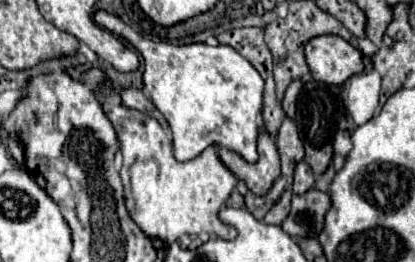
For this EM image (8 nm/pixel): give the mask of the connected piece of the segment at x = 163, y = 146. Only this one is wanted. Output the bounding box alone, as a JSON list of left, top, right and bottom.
[102,100,236,244]

